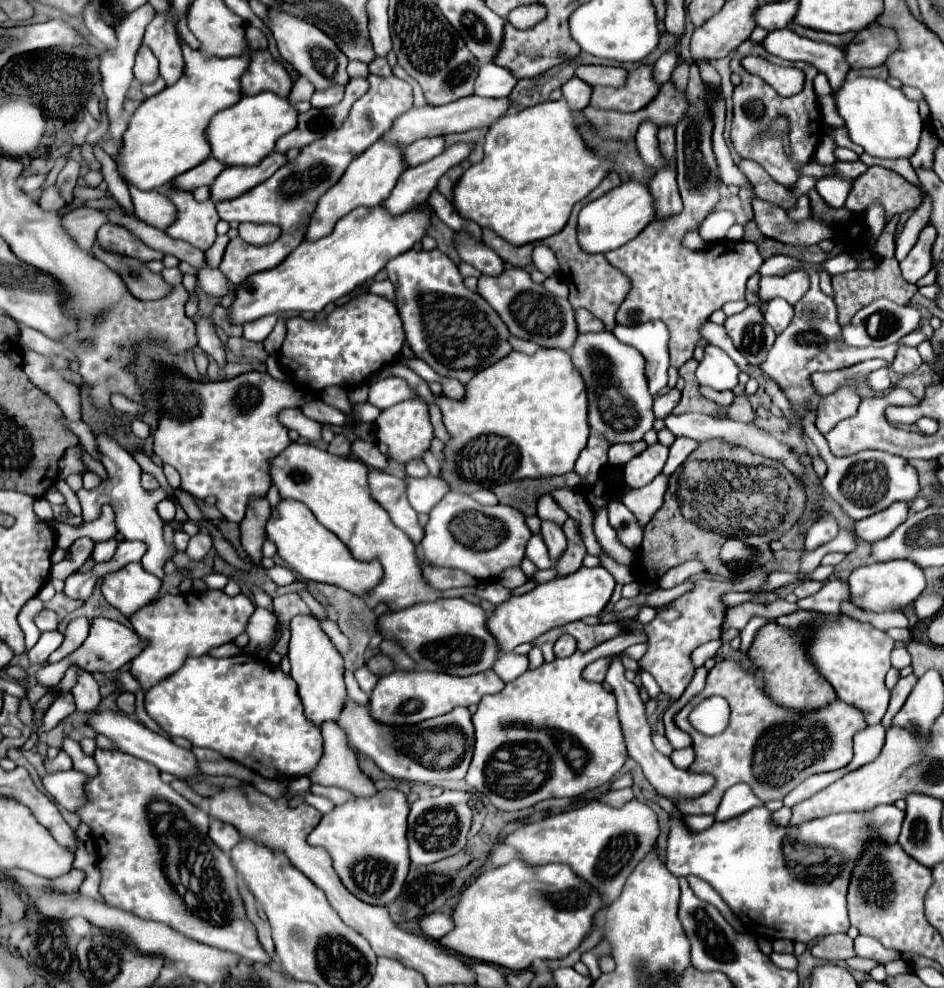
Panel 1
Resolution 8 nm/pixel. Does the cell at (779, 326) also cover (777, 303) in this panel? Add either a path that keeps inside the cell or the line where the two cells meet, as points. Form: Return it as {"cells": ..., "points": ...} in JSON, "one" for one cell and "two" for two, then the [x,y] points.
{"cells":"one","points":[[777,315]]}

